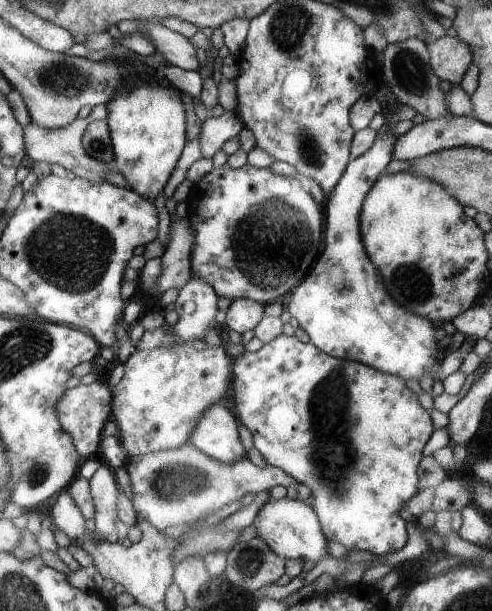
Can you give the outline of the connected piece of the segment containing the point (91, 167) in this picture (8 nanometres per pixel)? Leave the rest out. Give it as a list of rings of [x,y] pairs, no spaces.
[[[99,104],[92,107],[91,114],[87,118],[77,118],[70,125],[58,129],[46,129],[37,123],[29,123],[25,126],[25,146],[28,148],[28,154],[32,162],[45,161],[46,163],[59,164],[68,172],[73,172],[77,178],[87,182],[108,183],[105,180],[105,173],[112,171],[113,165],[106,166],[102,162],[86,155],[83,148],[82,136],[90,122],[102,121],[108,118],[108,107],[105,104]]]

